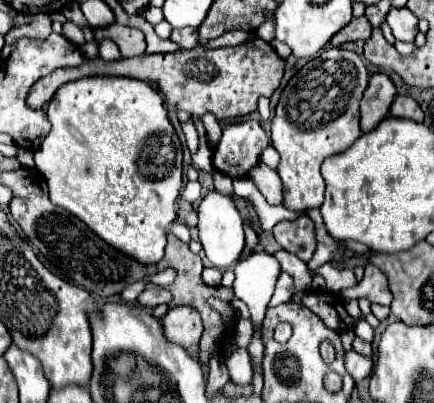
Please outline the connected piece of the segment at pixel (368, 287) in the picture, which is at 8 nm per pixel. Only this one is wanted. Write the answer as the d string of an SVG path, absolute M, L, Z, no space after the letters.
M370 263L364 269L364 279L358 285L340 291L340 295L345 300L366 297L370 303L378 303L378 305L390 305L392 303L392 293L388 289L386 275L378 267L374 267Z

